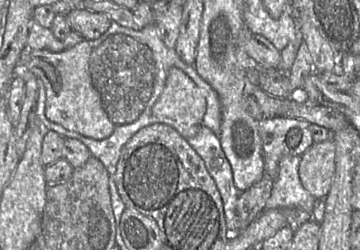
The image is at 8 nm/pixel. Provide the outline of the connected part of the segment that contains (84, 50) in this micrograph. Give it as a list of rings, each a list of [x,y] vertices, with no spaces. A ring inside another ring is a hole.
[[[88,40],[62,52],[53,53],[46,50],[27,50],[19,69],[26,68],[40,79],[46,91],[45,115],[51,122],[63,126],[69,131],[77,132],[95,140],[108,138],[115,125],[109,120],[101,102],[101,96],[93,86],[89,71],[89,59],[92,53]]]

